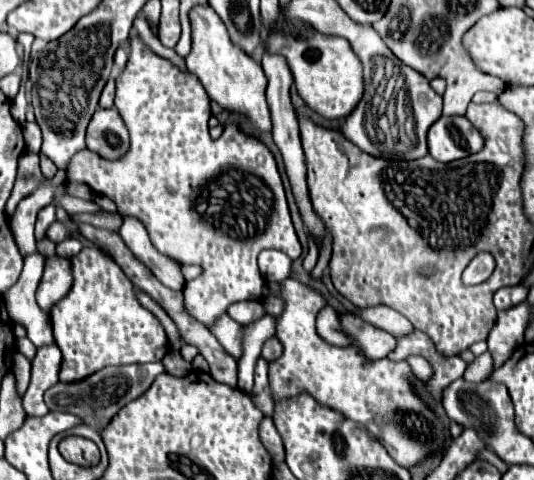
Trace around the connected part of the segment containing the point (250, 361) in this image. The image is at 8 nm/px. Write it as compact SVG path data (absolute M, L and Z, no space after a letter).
M261 317L249 325L243 325L243 355L239 359L239 389L251 391L253 389L253 375L255 375L255 363L259 359L263 343L273 337L273 323L275 317Z

